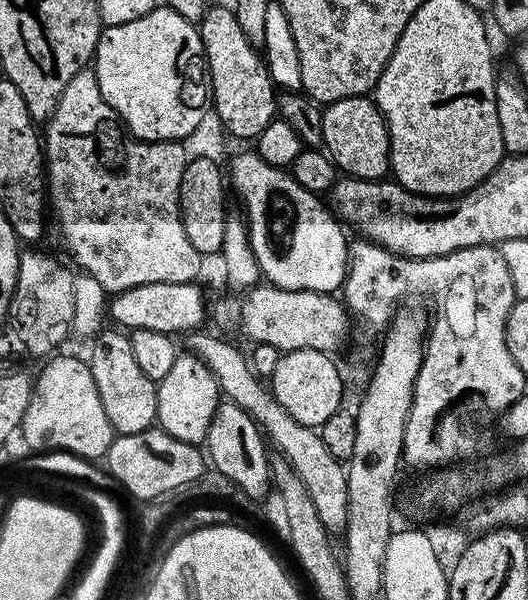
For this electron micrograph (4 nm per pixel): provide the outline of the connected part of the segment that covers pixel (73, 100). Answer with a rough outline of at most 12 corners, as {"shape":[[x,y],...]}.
{"shape":[[92,68],[42,130],[46,198],[108,296],[195,283],[179,141],[129,136]]}

